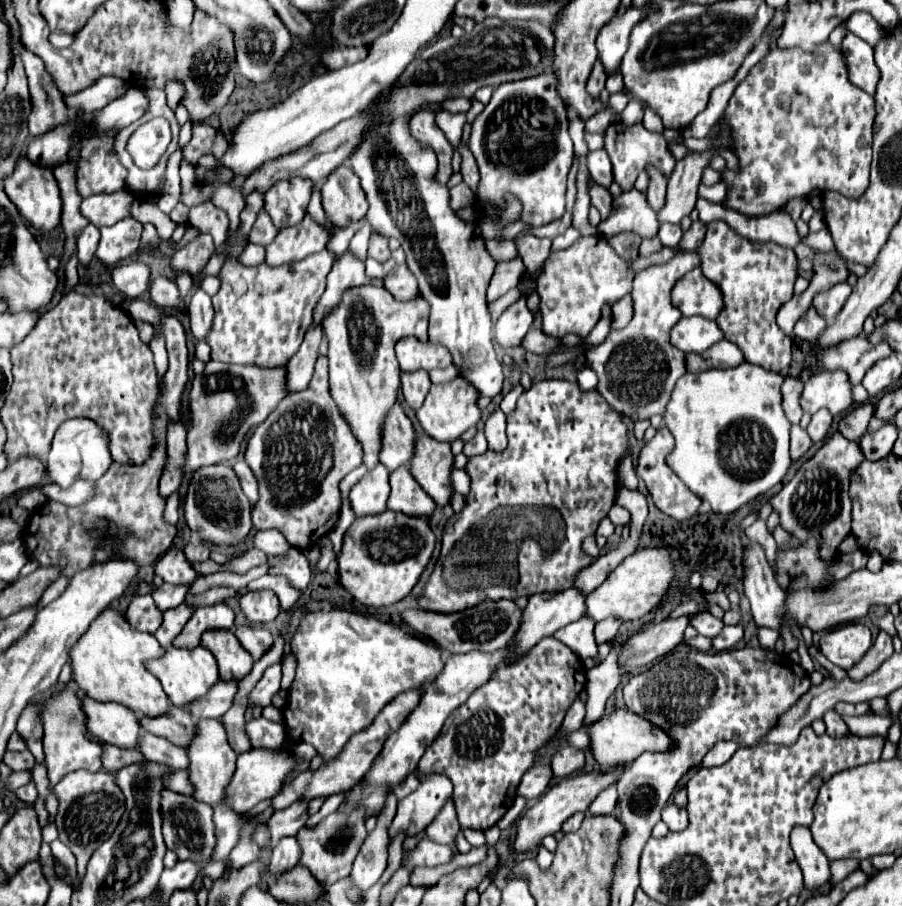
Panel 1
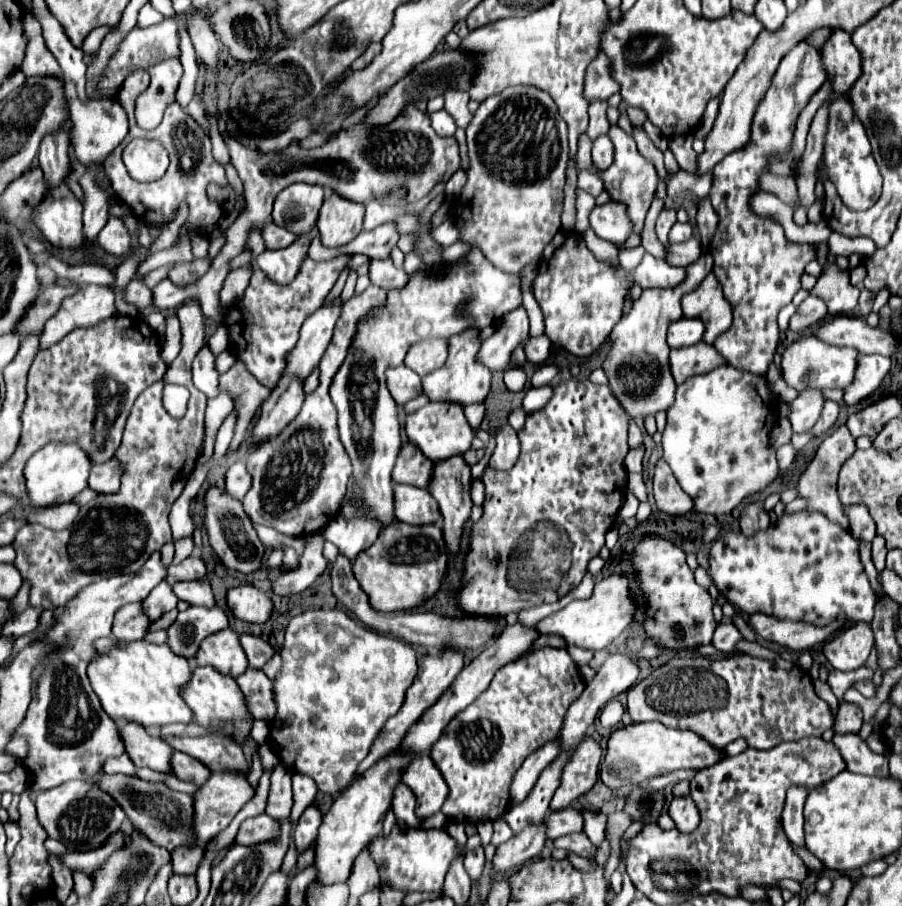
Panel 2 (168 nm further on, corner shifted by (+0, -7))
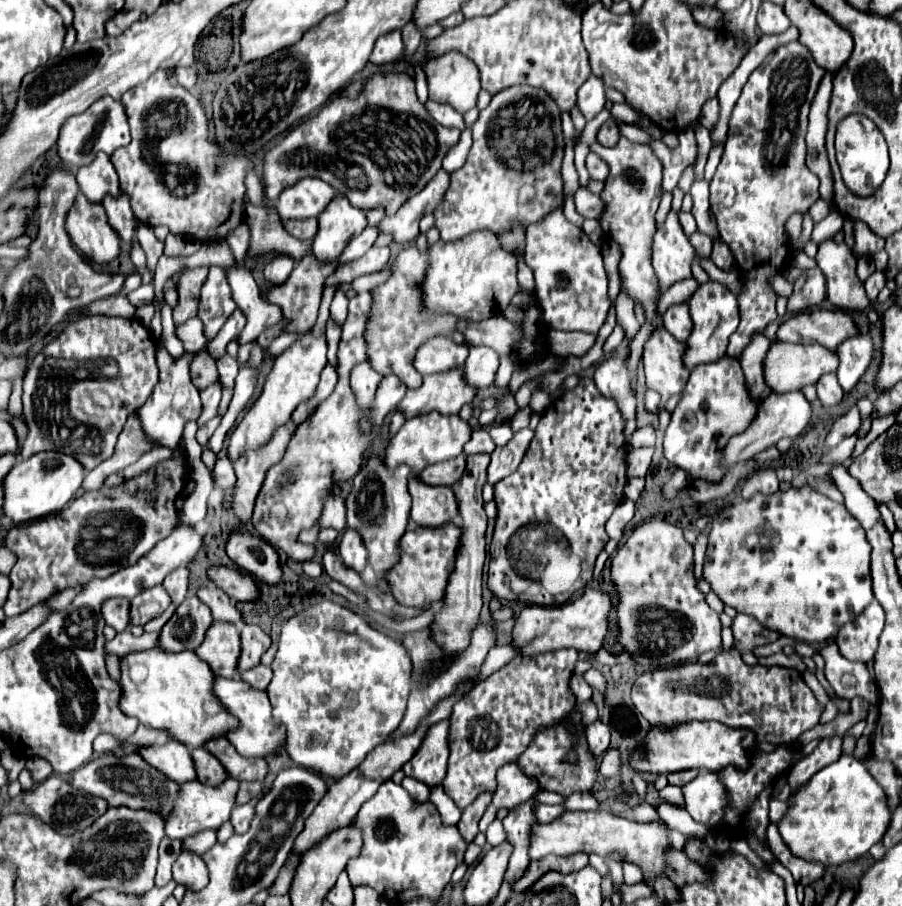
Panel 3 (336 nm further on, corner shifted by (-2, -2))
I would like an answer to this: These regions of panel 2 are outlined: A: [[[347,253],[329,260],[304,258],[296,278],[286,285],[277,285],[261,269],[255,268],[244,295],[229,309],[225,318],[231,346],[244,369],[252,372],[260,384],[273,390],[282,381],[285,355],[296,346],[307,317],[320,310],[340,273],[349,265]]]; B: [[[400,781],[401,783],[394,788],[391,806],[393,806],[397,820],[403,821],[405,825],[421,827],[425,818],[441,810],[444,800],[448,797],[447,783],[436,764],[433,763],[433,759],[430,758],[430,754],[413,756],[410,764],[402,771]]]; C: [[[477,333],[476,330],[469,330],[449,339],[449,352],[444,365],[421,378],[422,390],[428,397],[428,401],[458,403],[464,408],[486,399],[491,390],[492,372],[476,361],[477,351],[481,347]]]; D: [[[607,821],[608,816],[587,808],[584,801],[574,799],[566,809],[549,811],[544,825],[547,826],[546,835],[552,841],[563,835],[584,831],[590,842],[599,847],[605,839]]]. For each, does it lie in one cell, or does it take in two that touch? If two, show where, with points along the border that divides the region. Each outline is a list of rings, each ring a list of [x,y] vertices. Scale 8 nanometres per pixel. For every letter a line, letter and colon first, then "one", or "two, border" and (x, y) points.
A: one
B: two, border (401, 782), (408, 786), (414, 794), (416, 800), (415, 812), (423, 819)
C: one
D: two, border (570, 806), (580, 814), (583, 830)

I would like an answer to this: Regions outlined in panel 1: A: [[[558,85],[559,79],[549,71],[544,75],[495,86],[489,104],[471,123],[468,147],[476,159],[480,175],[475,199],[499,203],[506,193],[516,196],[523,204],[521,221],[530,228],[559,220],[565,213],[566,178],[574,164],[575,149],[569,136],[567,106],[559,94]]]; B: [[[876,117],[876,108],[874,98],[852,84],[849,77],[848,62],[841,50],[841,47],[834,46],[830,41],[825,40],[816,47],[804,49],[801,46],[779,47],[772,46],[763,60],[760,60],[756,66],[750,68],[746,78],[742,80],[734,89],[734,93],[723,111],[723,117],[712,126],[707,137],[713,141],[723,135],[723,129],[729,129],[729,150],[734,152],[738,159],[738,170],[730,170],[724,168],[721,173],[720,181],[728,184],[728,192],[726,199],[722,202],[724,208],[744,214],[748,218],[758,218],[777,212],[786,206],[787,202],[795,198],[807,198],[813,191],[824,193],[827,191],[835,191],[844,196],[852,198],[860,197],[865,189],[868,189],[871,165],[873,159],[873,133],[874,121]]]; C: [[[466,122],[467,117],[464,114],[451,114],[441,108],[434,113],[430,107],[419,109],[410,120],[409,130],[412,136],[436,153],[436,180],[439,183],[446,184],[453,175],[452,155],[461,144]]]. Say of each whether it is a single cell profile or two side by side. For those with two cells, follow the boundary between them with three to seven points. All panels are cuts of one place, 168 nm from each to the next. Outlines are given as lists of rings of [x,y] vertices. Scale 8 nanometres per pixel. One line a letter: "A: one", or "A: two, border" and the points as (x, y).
A: one
B: one
C: two, border (435, 113), (435, 124), (454, 149)

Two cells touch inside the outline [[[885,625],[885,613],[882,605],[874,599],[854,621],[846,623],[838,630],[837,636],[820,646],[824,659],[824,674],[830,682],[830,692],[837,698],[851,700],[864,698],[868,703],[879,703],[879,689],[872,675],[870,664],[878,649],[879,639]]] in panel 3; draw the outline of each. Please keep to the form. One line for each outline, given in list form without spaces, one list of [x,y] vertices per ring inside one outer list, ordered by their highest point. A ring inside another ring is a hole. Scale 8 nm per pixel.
[[[874,599],[854,621],[842,626],[832,641],[846,660],[870,665],[878,649],[884,625],[884,609]]]
[[[832,640],[820,646],[824,659],[824,674],[830,682],[830,692],[837,698],[864,698],[868,703],[879,703],[879,689],[869,664],[846,660]]]

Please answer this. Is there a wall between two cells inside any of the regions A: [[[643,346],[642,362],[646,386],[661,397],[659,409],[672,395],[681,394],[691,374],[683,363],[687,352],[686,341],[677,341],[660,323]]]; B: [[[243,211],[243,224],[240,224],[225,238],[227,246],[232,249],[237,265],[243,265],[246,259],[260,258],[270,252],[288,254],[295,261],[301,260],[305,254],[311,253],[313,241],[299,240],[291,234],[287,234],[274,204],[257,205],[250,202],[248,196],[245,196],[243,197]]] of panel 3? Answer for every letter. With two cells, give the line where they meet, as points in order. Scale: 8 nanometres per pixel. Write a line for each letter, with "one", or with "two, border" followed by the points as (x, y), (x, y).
A: one
B: two, border (243, 223), (248, 227), (247, 258)

